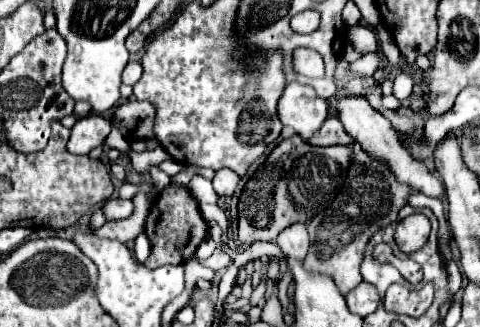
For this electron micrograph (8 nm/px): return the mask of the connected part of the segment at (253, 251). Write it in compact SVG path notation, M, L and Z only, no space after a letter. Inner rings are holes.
M255 242L255 244L251 244L251 246L247 248L247 252L239 254L237 266L243 266L243 264L247 264L249 260L255 260L255 258L259 258L259 256L285 258L285 254L279 250L279 246L277 246L275 242Z

